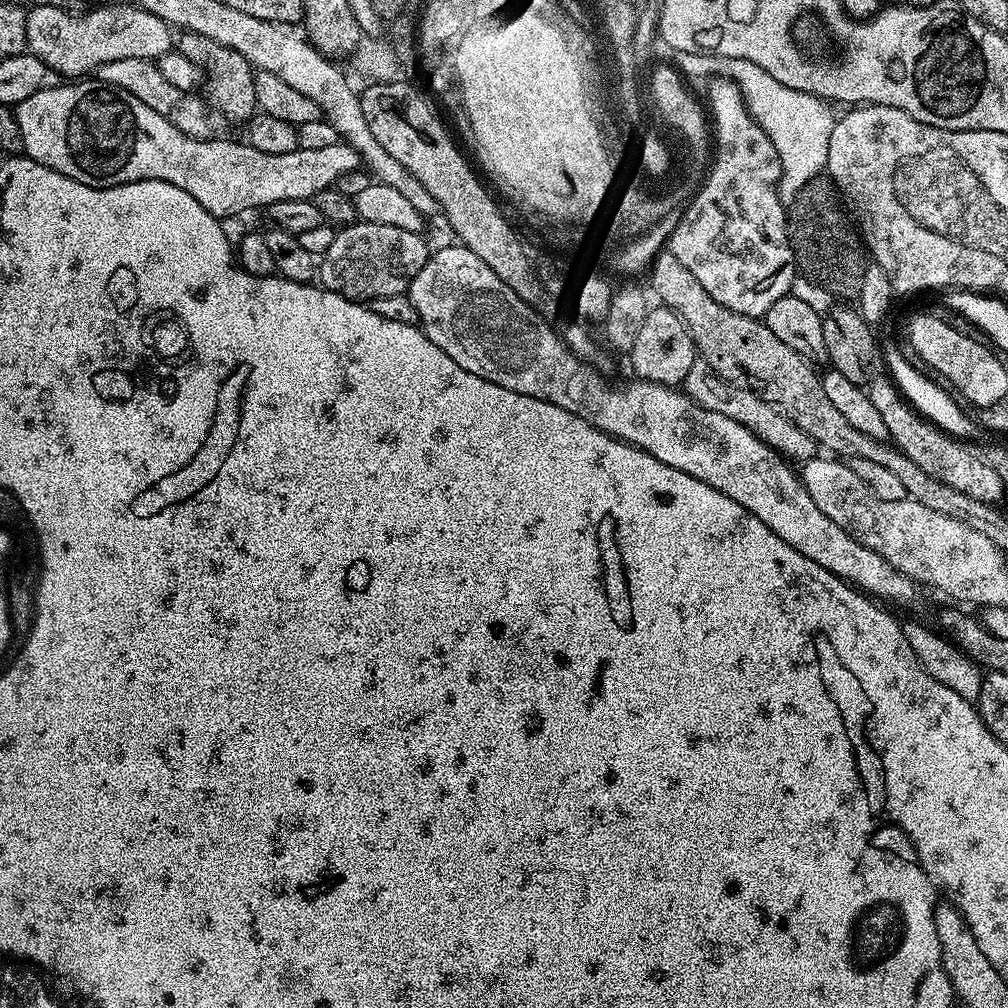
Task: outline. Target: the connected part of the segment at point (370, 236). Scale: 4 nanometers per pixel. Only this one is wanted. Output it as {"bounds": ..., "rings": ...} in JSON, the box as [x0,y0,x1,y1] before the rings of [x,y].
{"bounds":[318,222,430,302],"rings":[[[357,222],[341,227],[330,250],[318,260],[318,280],[323,287],[342,294],[347,300],[371,302],[379,296],[402,296],[412,280],[426,266],[430,247],[418,232],[398,230],[398,226],[378,226]]]}

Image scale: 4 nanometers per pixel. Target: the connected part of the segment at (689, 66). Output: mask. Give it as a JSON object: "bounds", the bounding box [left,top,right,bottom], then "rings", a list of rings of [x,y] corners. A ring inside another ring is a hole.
{"bounds":[669,49,806,208],"rings":[[[671,49],[669,54],[669,63],[687,79],[700,80],[706,77],[706,79],[714,77],[734,80],[736,85],[739,86],[740,93],[743,94],[747,108],[758,124],[766,131],[767,137],[773,140],[775,144],[780,140],[784,140],[784,148],[788,148],[784,152],[788,152],[790,160],[784,162],[786,164],[788,182],[784,182],[784,195],[780,197],[780,200],[786,208],[790,206],[796,208],[796,200],[800,200],[800,196],[804,196],[802,194],[802,186],[806,182],[804,159],[802,159],[802,152],[798,152],[800,146],[802,146],[802,140],[800,138],[804,136],[804,122],[802,122],[804,118],[800,118],[800,108],[802,108],[800,104],[804,104],[804,98],[802,98],[803,92],[784,86],[772,74],[768,74],[762,66],[758,66],[754,62],[749,62],[746,59],[726,58],[725,55],[718,55],[716,53],[678,51],[676,49]],[[792,178],[804,180],[804,182],[790,182]],[[796,188],[798,188],[798,194],[796,194]]]}

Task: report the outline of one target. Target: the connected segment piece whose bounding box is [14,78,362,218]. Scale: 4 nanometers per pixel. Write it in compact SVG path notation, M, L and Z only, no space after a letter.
M80 78L75 82L61 82L56 88L38 90L38 94L30 94L30 98L26 98L20 104L15 105L14 111L18 130L22 134L22 142L24 143L23 155L30 157L34 162L38 162L50 170L58 170L58 174L66 174L66 178L74 178L74 182L82 182L91 188L113 188L119 184L142 182L143 180L170 182L170 186L178 186L178 190L186 190L186 194L190 194L190 198L194 198L194 202L198 202L211 216L217 218L248 214L251 208L264 210L267 209L268 205L283 200L311 200L322 190L333 187L337 178L342 174L355 172L362 164L360 155L346 142L334 146L325 146L323 150L306 150L298 146L290 154L262 154L262 150L254 150L254 146L250 146L246 142L240 141L239 144L236 140L220 140L221 138L211 140L190 138L186 134L182 134L182 130L178 130L178 126L174 126L174 122L170 122L162 114L158 114L158 110L150 110L150 106L146 106L146 102L138 102L138 98L134 98L134 94L116 88L112 84L103 83L96 78Z

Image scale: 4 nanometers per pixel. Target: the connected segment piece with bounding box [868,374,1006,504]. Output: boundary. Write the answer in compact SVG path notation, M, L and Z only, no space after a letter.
M884 374L879 376L872 378L868 393L871 402L877 407L878 414L882 417L891 443L930 474L930 478L938 478L938 482L946 482L946 486L954 486L954 490L962 490L962 494L970 494L970 498L978 498L978 502L987 504L1000 502L1006 491L1006 485L998 476L997 471L971 455L966 450L966 443L963 439L949 436L935 424L923 418L902 397L890 377Z

